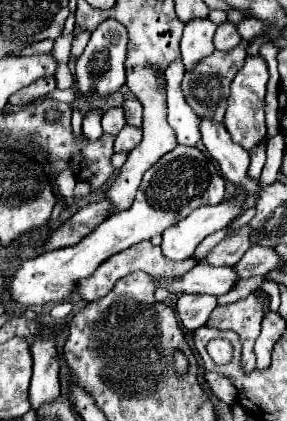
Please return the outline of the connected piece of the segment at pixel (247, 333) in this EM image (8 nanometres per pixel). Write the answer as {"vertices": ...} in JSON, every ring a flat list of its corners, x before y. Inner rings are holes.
{"vertices":[[255,294,247,296,245,300,227,304,227,306,217,306,209,320,207,326,219,328,219,330,233,330,239,334,243,350,241,350,241,368,243,372,253,372,255,368,255,352,253,344,259,336,259,326,261,326,261,304,255,298]]}

